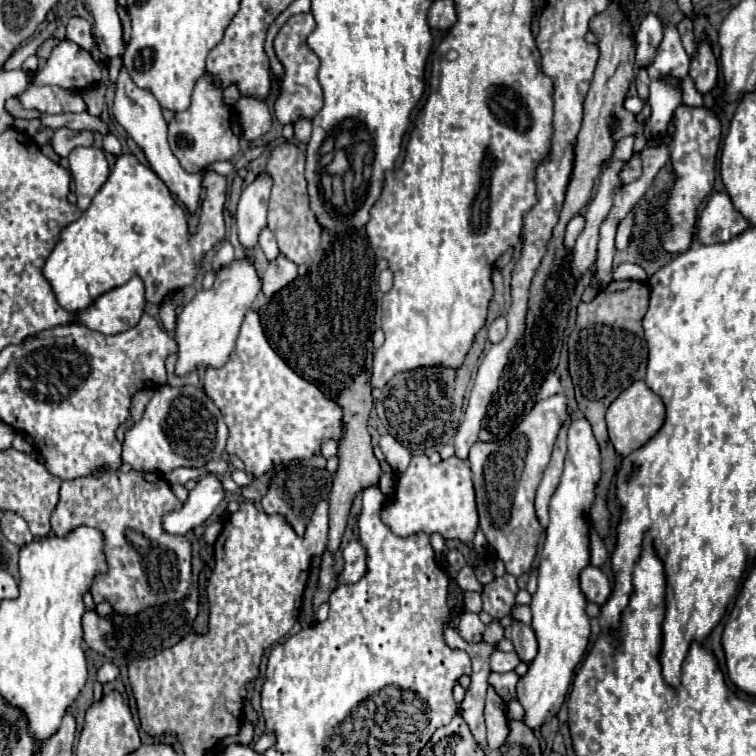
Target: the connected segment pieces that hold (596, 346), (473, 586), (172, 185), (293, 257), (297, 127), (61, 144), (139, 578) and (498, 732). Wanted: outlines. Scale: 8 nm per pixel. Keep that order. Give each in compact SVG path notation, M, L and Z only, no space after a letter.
M612 281L590 303L578 305L576 329L570 337L570 377L576 389L578 409L592 425L594 437L602 453L602 477L598 483L598 497L592 503L592 517L600 537L608 533L606 489L616 473L616 451L608 449L608 433L604 413L608 405L634 381L644 379L648 347L642 333L642 317L648 309L648 285L642 281Z
M462 567L460 569L460 573L458 573L458 585L460 585L460 589L468 589L468 591L480 591L482 589L482 585L478 583L478 579L474 577L474 569L472 567Z
M122 65L118 81L116 81L116 97L114 97L114 117L116 121L126 129L126 133L134 139L134 143L140 147L140 151L144 153L150 169L166 183L166 187L170 189L170 193L186 205L188 211L196 211L200 205L200 193L202 193L202 175L192 175L186 173L178 159L174 157L174 153L168 147L168 139L166 139L166 121L162 115L162 107L160 103L156 103L156 97L150 91L144 91L142 87L136 87L136 83L132 81L132 77L128 75L128 69Z
M284 143L272 149L266 171L274 177L270 205L268 205L268 227L276 235L280 253L286 255L296 265L310 265L320 249L320 237L322 237L322 225L318 223L308 197L308 181L304 177L304 151L294 143Z
M300 119L300 121L294 123L294 137L296 137L298 143L304 143L306 145L308 139L310 139L310 135L312 135L312 123L310 121Z
M62 127L62 129L56 129L52 135L52 147L60 157L68 157L68 153L78 145L90 147L92 143L94 143L92 131L72 131Z
M134 469L130 473L112 471L100 477L86 475L80 479L62 481L60 501L50 515L50 523L56 535L66 535L70 529L78 525L90 525L104 533L108 573L96 577L90 589L94 603L108 601L114 613L118 615L138 615L148 607L162 605L168 601L180 601L192 589L192 545L186 539L186 535L168 535L162 527L164 515L172 511L180 511L180 507L182 507L182 501L178 501L168 481L160 473L140 473Z
M488 687L484 717L486 717L486 729L488 729L488 745L490 749L496 749L504 743L508 735L508 725L506 725L508 719L504 713L504 701L496 695L492 687Z

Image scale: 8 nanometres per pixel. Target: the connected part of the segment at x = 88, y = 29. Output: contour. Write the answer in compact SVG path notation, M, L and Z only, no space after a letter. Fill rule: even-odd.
M80 17L70 19L66 25L66 39L84 47L84 51L88 51L88 53L92 53L92 49L94 49L92 25L86 19L80 19Z

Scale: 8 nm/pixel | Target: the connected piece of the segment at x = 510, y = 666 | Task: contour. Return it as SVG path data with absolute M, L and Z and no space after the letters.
M494 651L490 655L490 669L496 673L506 673L506 671L514 671L514 667L520 663L518 655L512 653L504 653L504 651Z

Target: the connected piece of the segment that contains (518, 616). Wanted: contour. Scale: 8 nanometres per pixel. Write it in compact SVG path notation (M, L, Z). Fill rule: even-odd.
M514 605L510 615L512 615L512 621L522 621L522 623L530 623L532 621L528 605Z

